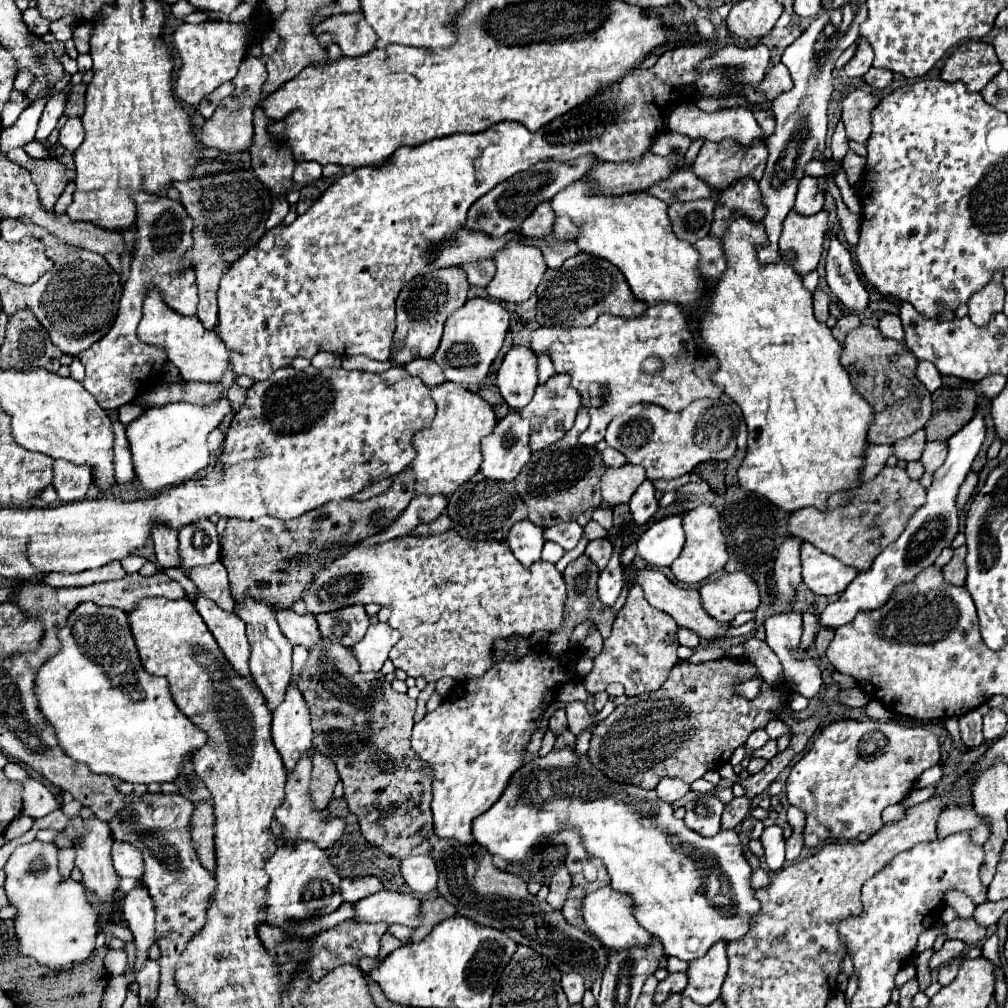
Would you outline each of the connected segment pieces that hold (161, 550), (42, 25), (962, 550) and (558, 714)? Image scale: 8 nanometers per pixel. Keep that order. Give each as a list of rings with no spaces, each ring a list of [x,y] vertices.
[[[153,527],[153,541],[155,541],[157,563],[161,567],[179,567],[177,531],[169,531],[169,527]]]
[[[35,7],[23,11],[23,19],[25,19],[29,31],[31,31],[33,35],[37,35],[37,37],[41,37],[41,35],[45,35],[45,33],[49,31],[49,23],[51,23],[51,21],[49,21],[49,19],[43,19]]]
[[[959,547],[955,549],[953,559],[943,567],[943,577],[947,583],[951,585],[963,585],[967,571],[965,571],[965,555],[967,555],[967,547]]]
[[[555,709],[555,711],[551,713],[551,719],[549,719],[549,729],[551,729],[553,733],[559,733],[559,731],[563,731],[565,727],[567,727],[565,711],[563,711],[563,709]]]

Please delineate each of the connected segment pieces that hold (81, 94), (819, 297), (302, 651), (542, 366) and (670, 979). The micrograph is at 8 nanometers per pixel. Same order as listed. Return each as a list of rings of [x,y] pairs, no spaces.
[[[79,83],[73,87],[73,91],[69,93],[69,99],[67,99],[67,107],[65,107],[67,117],[81,117],[83,115],[85,93],[87,93],[87,83]]]
[[[815,289],[813,303],[815,303],[815,317],[819,321],[827,321],[827,317],[829,317],[829,295],[823,289]]]
[[[295,647],[295,649],[293,649],[293,675],[295,675],[295,677],[305,669],[307,657],[309,657],[309,653],[307,653],[305,647]]]
[[[537,355],[537,363],[539,363],[539,383],[545,383],[549,377],[555,375],[555,369],[547,355]]]
[[[669,973],[667,979],[659,981],[653,1003],[663,1003],[671,993],[681,993],[687,987],[687,975],[685,973]]]

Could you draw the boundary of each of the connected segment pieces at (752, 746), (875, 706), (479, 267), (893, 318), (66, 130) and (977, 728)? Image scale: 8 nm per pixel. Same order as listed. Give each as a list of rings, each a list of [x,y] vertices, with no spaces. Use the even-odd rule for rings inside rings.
[[[757,729],[749,736],[745,746],[749,750],[755,750],[765,745],[769,739],[770,737],[766,733],[765,729]]]
[[[871,699],[871,701],[867,703],[865,711],[867,711],[867,715],[869,715],[871,719],[881,719],[881,721],[887,721],[887,719],[891,717],[889,709],[887,709],[887,707],[885,707],[879,699]]]
[[[479,259],[473,263],[463,263],[461,269],[467,273],[469,285],[475,285],[475,287],[487,287],[487,283],[495,275],[495,263],[491,259]]]
[[[885,313],[879,321],[879,331],[883,337],[887,339],[895,339],[895,341],[903,341],[903,327],[901,327],[901,319],[897,315]]]
[[[67,119],[67,123],[61,127],[59,143],[71,153],[77,151],[77,147],[81,145],[81,121],[79,119]]]
[[[971,711],[963,717],[959,717],[959,729],[963,737],[963,745],[967,749],[983,745],[983,735],[981,735],[981,715],[977,711]]]

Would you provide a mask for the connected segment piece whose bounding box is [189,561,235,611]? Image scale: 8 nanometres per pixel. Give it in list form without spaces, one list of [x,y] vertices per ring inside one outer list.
[[[221,561],[211,563],[209,567],[193,567],[193,571],[189,571],[189,577],[197,585],[197,589],[213,599],[221,609],[233,611],[235,601],[231,599],[227,571]]]

